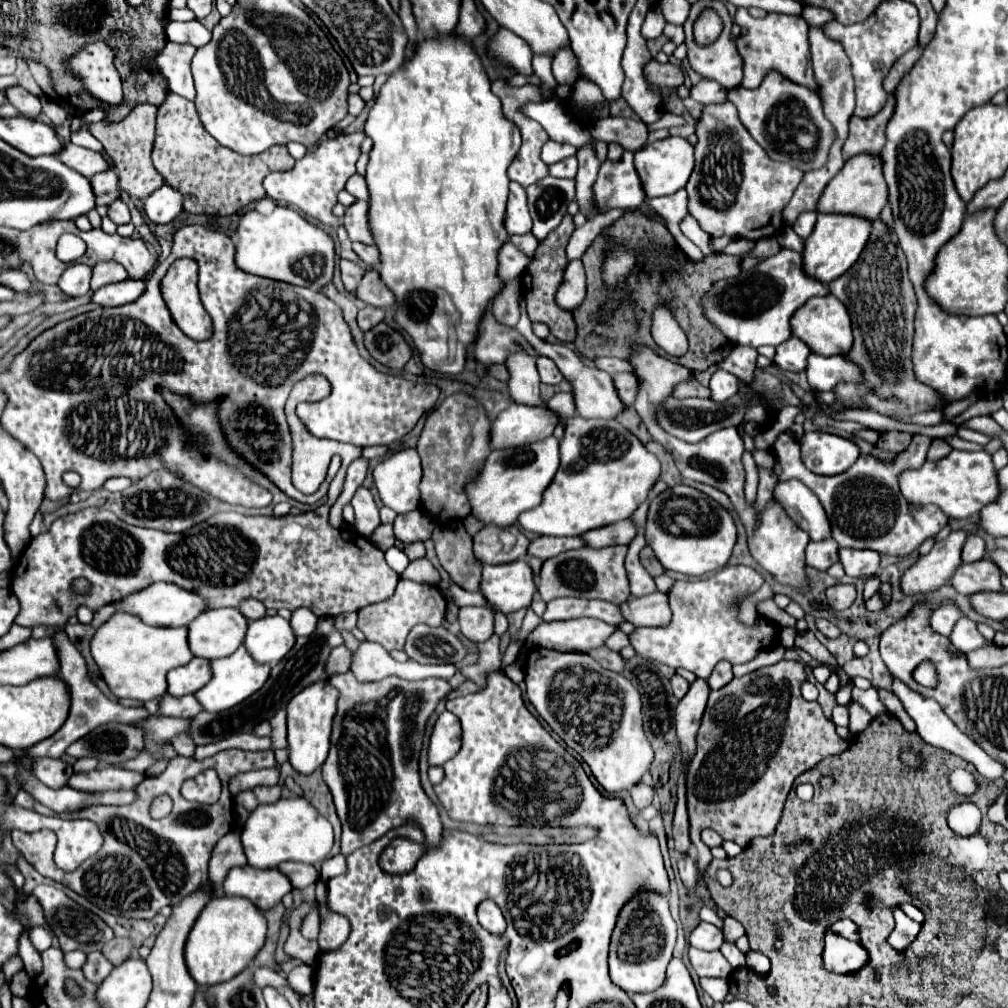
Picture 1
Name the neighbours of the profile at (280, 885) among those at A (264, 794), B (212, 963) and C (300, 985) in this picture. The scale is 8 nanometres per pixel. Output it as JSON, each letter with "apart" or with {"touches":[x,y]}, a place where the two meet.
{"A":"apart","B":{"touches":[243,898]},"C":"apart"}

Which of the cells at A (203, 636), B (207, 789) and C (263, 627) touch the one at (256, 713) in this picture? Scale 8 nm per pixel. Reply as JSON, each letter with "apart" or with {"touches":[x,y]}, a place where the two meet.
{"A":"apart","B":"apart","C":{"touches":[286,653]}}

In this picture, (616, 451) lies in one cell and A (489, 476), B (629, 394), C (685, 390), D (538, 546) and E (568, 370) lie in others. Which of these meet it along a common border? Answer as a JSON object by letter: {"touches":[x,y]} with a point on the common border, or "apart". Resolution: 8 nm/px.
{"A":{"touches":[545,488]},"B":"apart","C":"apart","D":{"touches":[558,536]},"E":{"touches":[595,418]}}

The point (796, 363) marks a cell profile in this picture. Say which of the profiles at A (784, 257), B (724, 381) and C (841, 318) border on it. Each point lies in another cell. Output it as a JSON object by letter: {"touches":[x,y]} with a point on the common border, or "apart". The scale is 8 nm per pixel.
{"A":{"touches":[784,341]},"B":"apart","C":{"touches":[803,342]}}

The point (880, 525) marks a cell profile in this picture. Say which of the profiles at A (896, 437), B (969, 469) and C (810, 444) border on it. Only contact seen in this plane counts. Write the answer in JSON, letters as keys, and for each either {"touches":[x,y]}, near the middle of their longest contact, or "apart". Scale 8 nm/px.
{"A":{"touches":[908,445]},"B":{"touches":[932,506]},"C":{"touches":[818,473]}}

